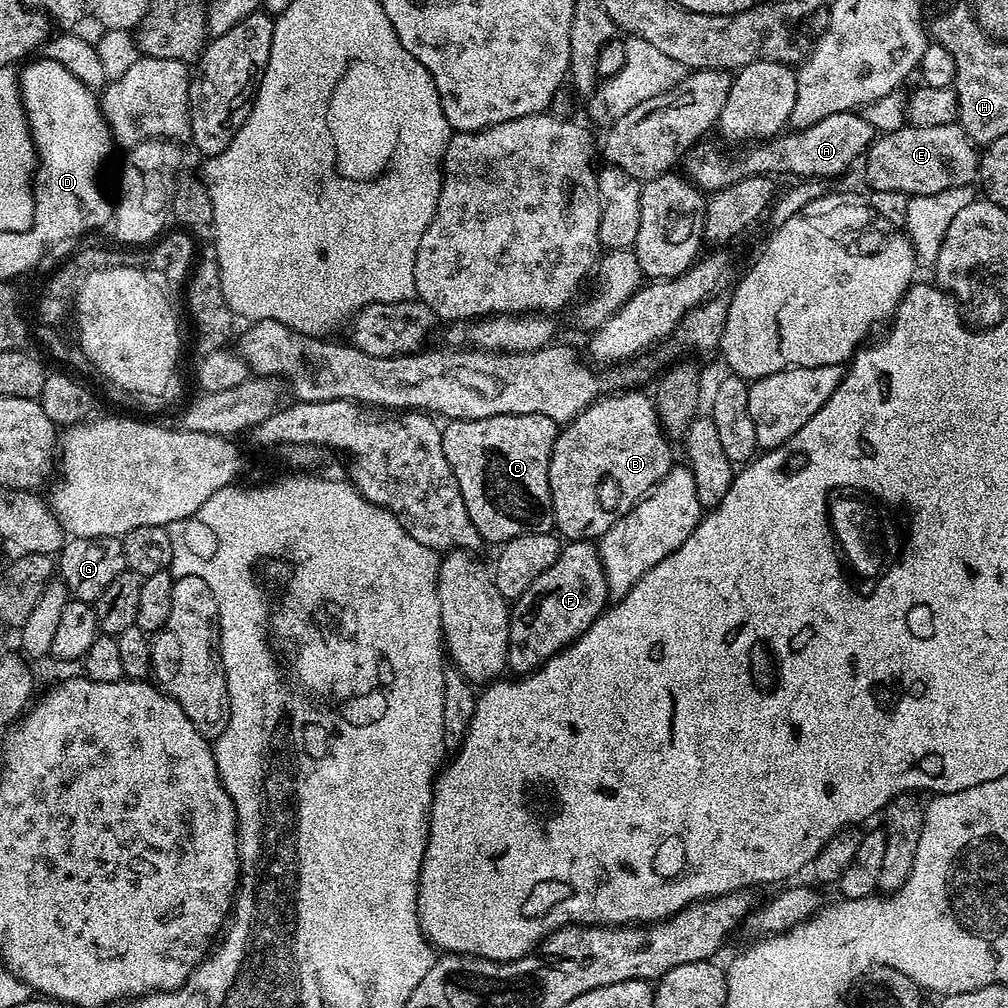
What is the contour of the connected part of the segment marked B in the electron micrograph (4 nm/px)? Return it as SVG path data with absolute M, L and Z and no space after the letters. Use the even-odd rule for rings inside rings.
M624 390L619 394L608 394L596 401L582 414L578 414L575 420L563 425L559 429L556 441L554 442L554 450L550 458L550 494L552 495L552 505L554 506L554 518L556 519L555 531L559 533L565 541L571 542L574 540L586 540L589 542L595 541L597 538L606 534L606 530L610 530L610 526L614 526L614 522L618 522L618 518L622 518L635 504L644 499L649 492L655 488L656 483L666 475L674 466L672 460L672 448L664 431L660 429L660 419L656 413L656 405L653 397L648 396L644 392L636 392L640 390Z

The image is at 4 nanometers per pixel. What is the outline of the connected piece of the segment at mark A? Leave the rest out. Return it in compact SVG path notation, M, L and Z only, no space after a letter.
M855 111L839 112L814 122L814 126L809 128L788 130L767 142L753 143L737 156L732 152L723 152L716 144L698 143L684 157L682 168L688 179L705 194L722 190L744 176L788 171L793 172L796 178L829 178L842 175L856 159L857 163L867 153L873 139L872 123L863 115Z

